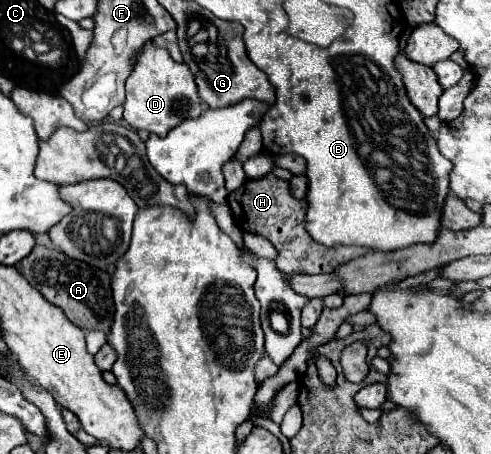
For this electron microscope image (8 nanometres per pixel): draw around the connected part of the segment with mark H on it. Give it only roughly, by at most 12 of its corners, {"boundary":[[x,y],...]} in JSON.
{"boundary":[[266,174],[228,194],[236,226],[260,234],[286,274],[334,272],[372,252],[322,246],[306,200]]}

